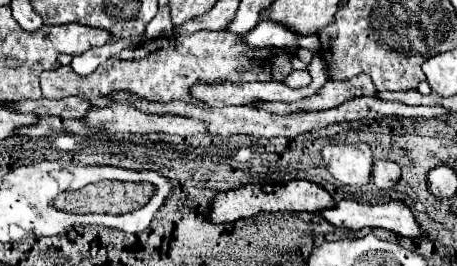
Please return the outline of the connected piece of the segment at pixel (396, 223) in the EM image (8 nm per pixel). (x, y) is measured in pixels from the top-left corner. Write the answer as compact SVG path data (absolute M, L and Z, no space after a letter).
M339 201L335 207L321 211L321 215L335 227L365 229L383 227L403 237L421 237L423 229L417 223L411 207L405 201L389 201L379 205L365 205L357 201Z

